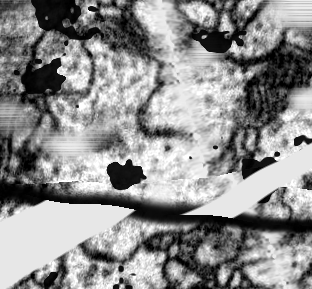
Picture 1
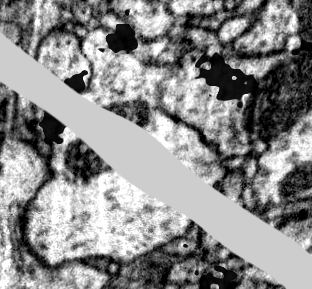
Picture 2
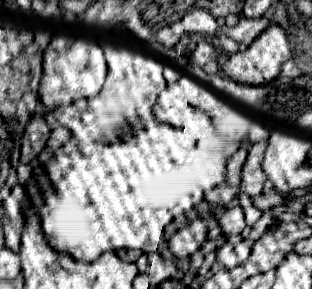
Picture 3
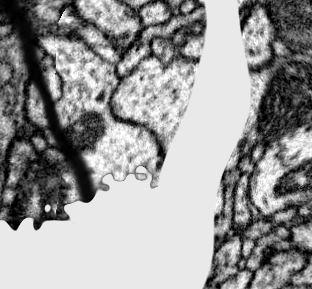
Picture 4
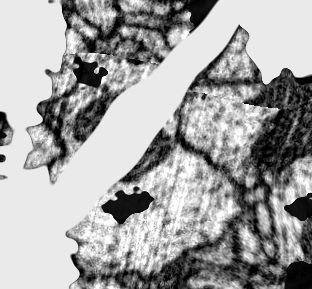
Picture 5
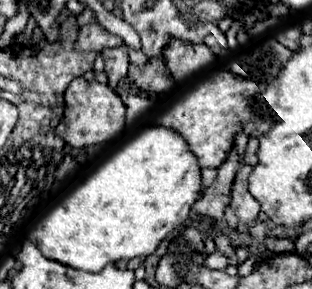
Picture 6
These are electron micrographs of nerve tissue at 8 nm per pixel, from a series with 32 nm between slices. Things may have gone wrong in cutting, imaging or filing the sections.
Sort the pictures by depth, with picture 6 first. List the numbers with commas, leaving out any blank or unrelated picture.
6, 1, 3, 4, 2, 5

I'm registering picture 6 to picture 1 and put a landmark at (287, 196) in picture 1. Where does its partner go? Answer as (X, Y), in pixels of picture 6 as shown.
(255, 189)

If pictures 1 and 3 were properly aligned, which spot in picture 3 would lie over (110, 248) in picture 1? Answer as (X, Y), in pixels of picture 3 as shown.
(75, 252)

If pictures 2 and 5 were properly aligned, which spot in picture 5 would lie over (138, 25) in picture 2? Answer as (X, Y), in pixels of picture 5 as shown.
(95, 23)

